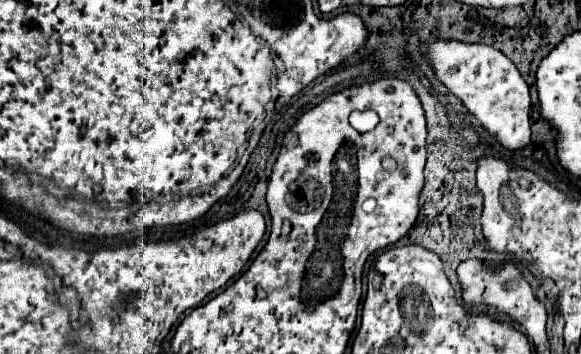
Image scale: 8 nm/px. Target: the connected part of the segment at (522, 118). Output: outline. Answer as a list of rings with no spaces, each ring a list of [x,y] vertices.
[[[437,40],[427,46],[425,58],[431,60],[437,78],[469,108],[471,114],[495,134],[499,144],[509,150],[519,150],[529,144],[529,86],[517,66],[499,50],[485,44],[463,44],[457,40]]]

